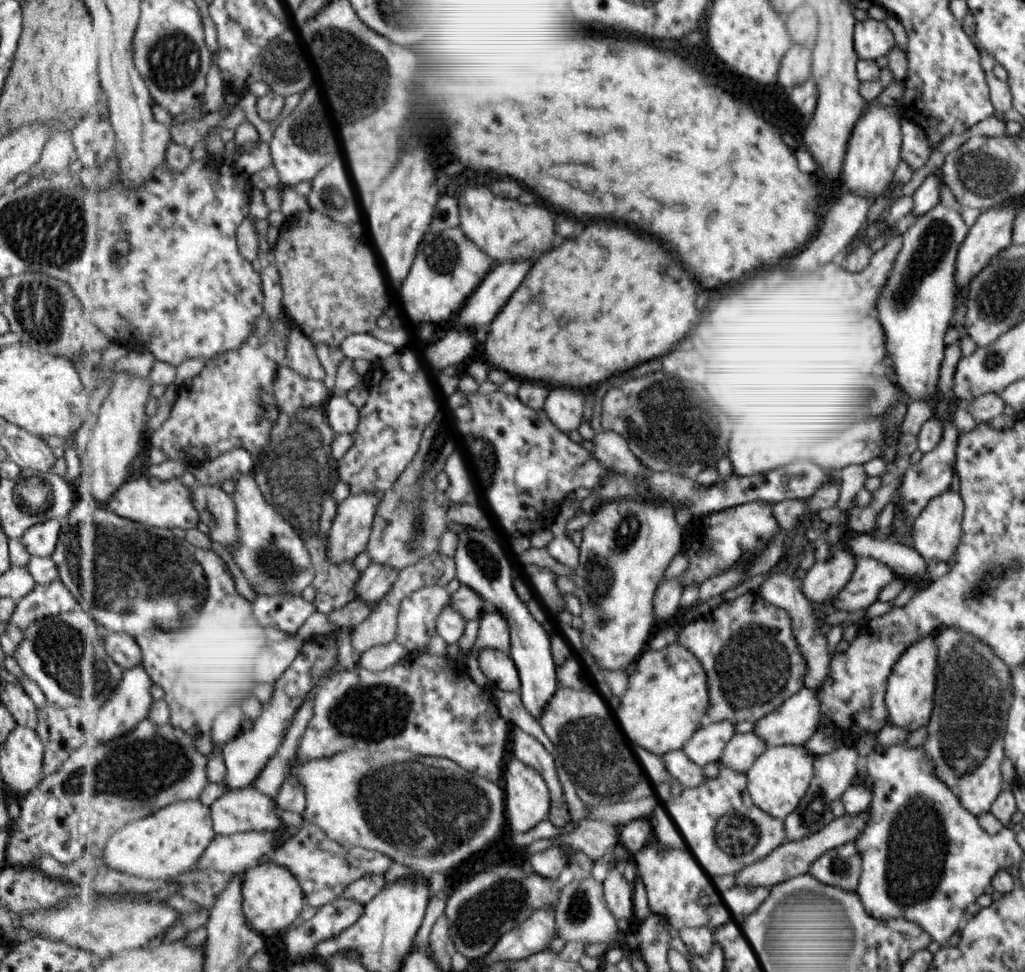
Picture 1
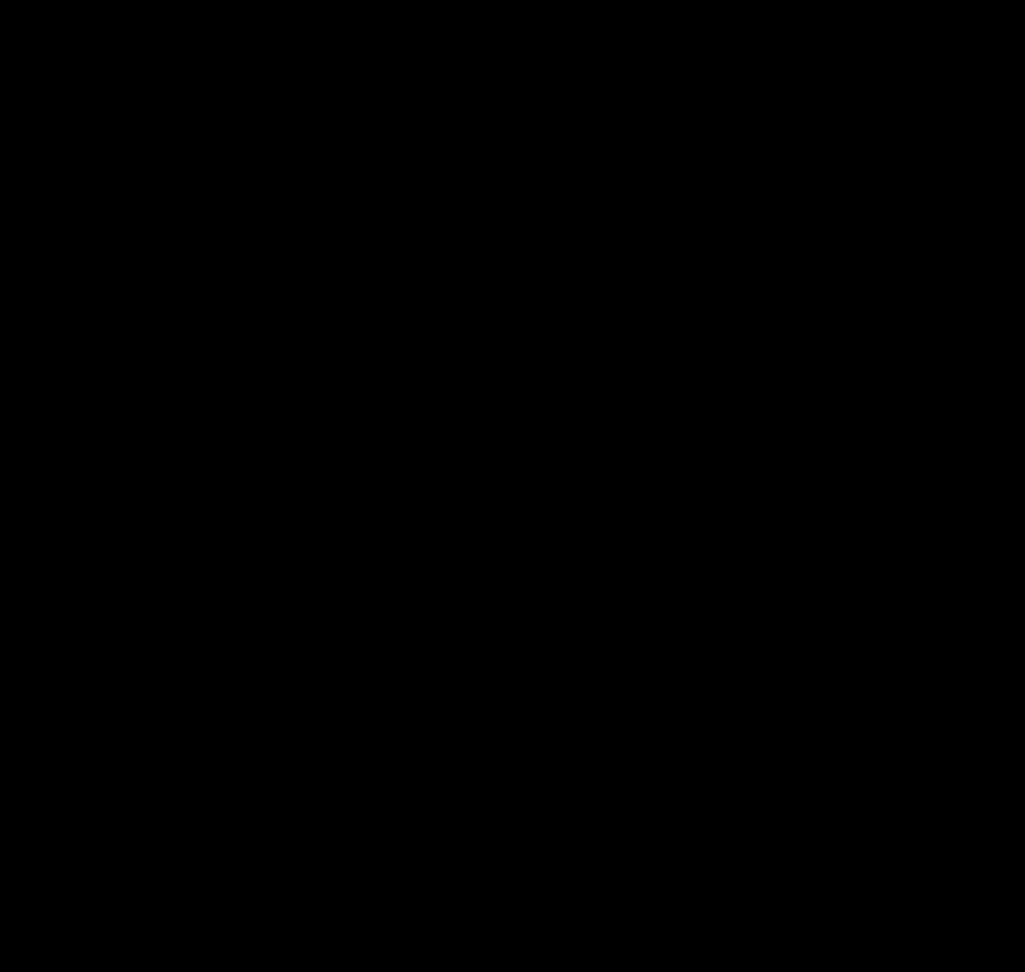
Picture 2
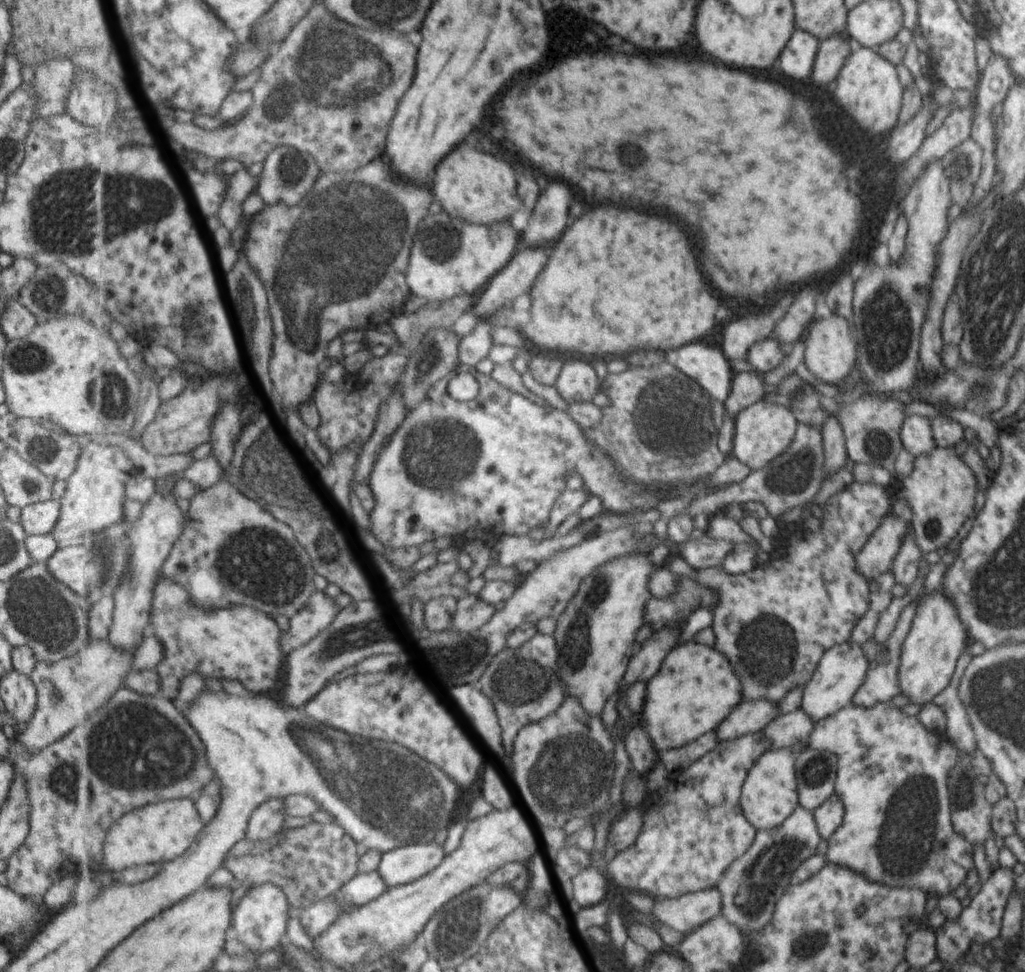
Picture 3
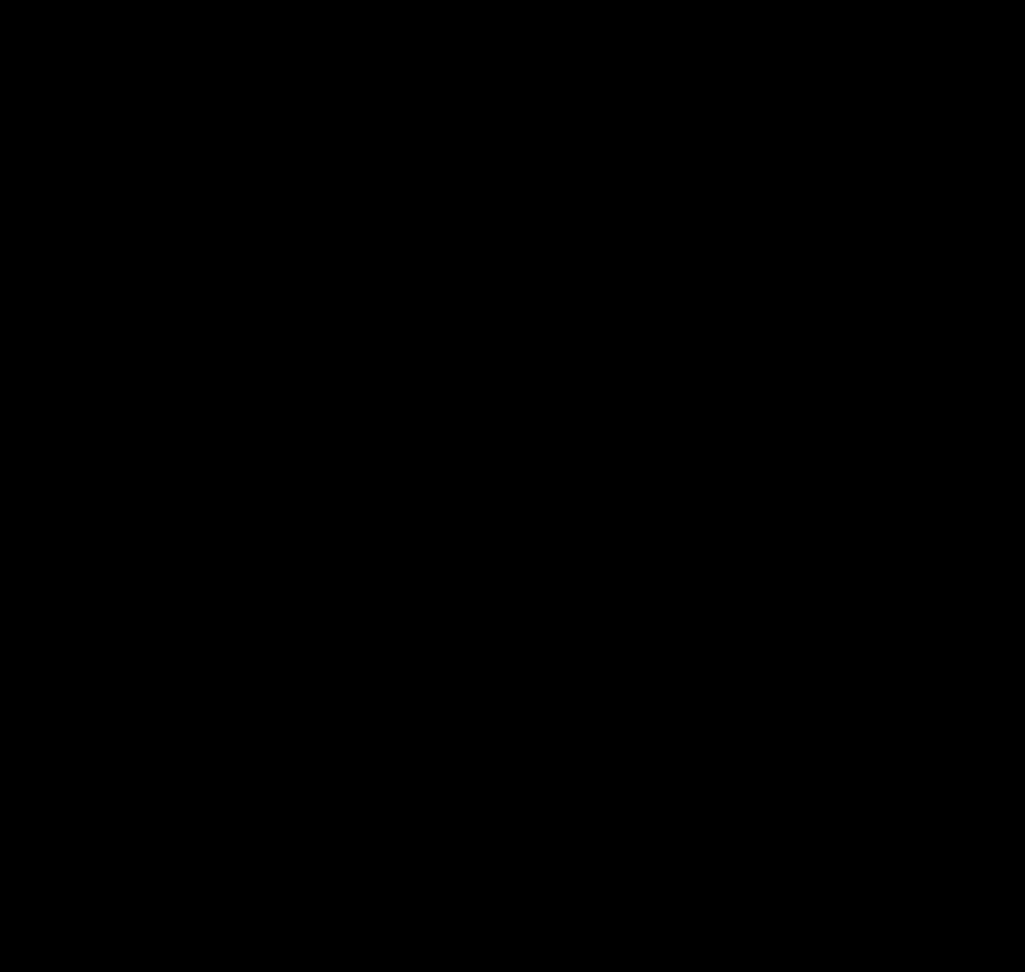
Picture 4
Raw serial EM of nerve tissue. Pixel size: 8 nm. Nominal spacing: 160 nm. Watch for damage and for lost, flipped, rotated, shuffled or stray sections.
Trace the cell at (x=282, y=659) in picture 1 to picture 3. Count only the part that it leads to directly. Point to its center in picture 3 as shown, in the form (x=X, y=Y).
(x=314, y=620)

